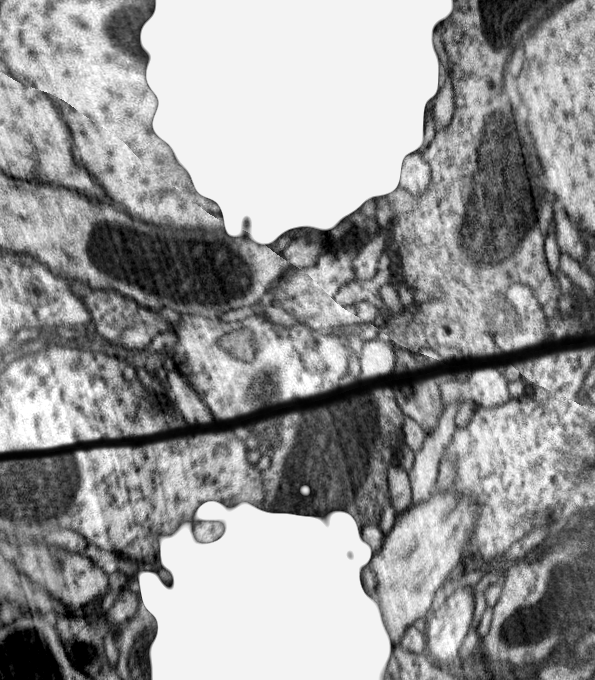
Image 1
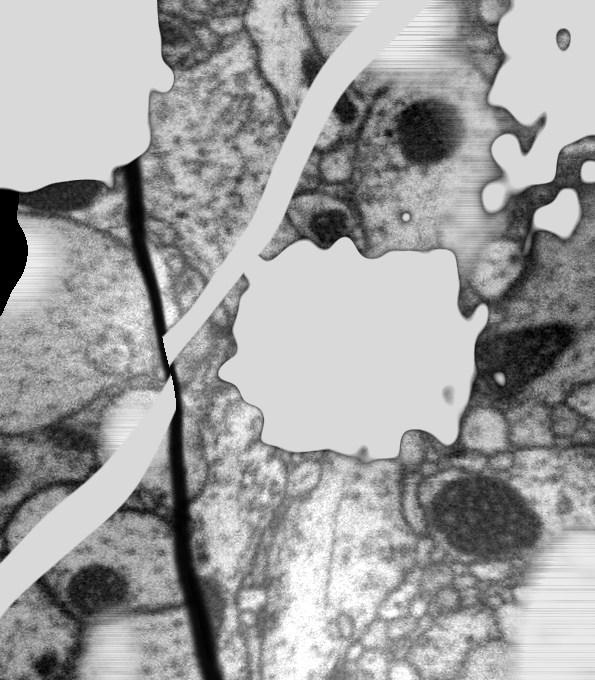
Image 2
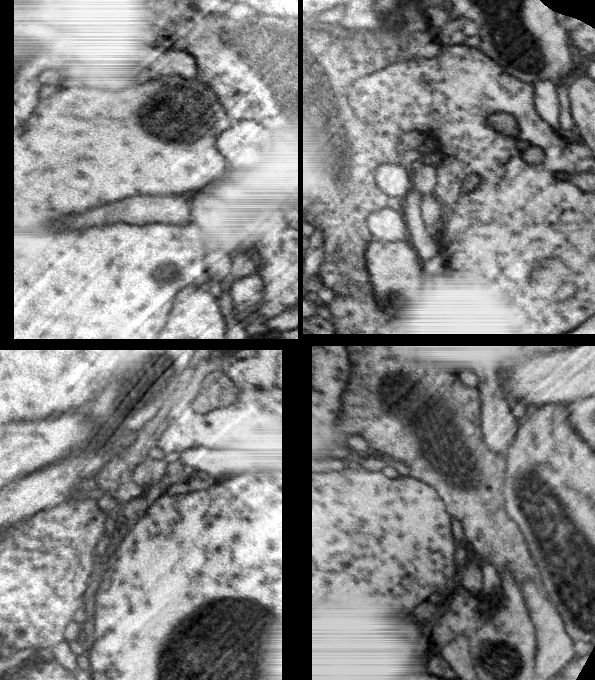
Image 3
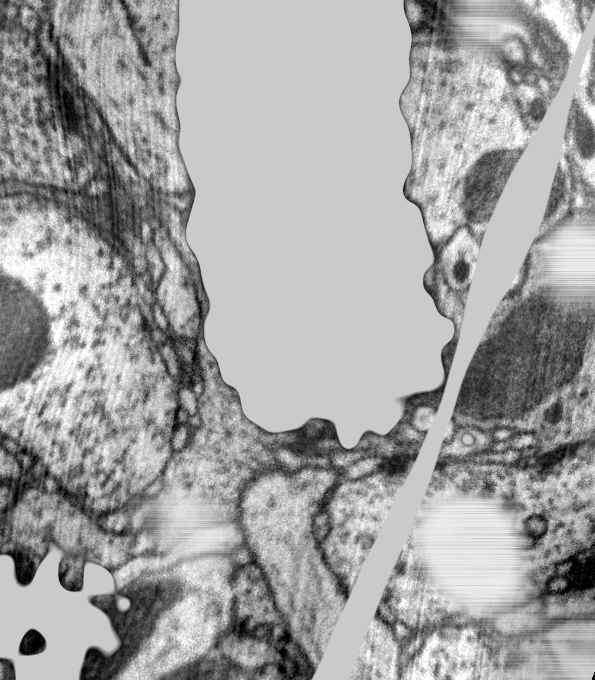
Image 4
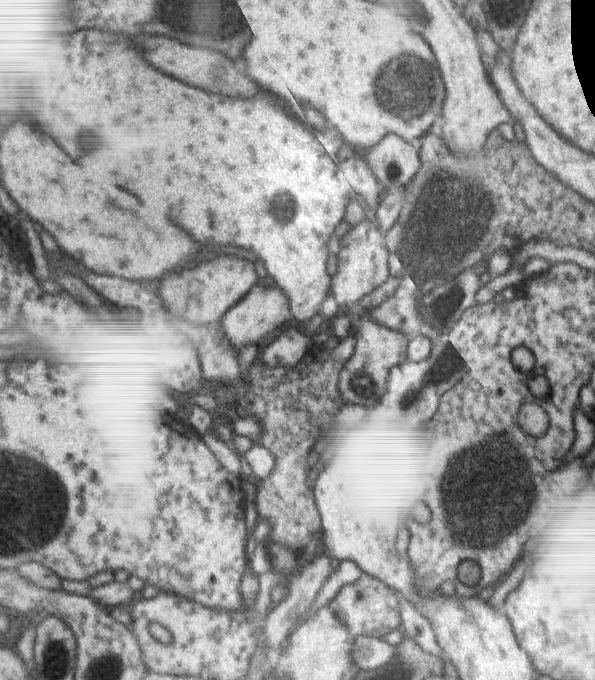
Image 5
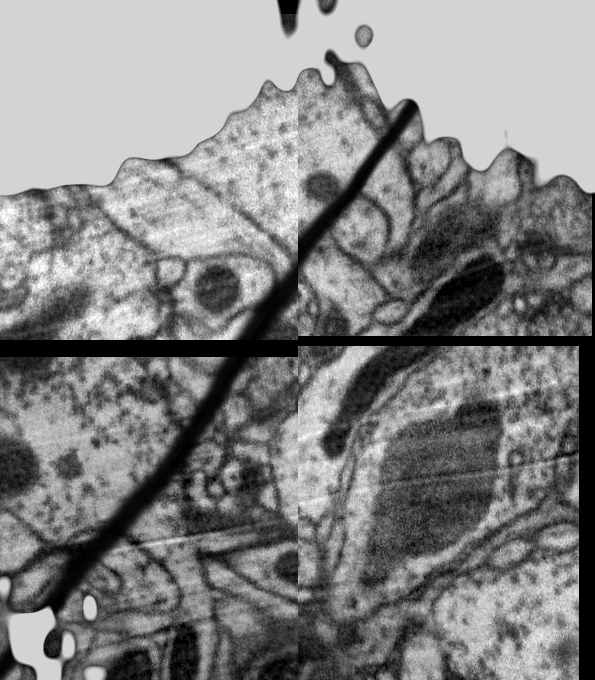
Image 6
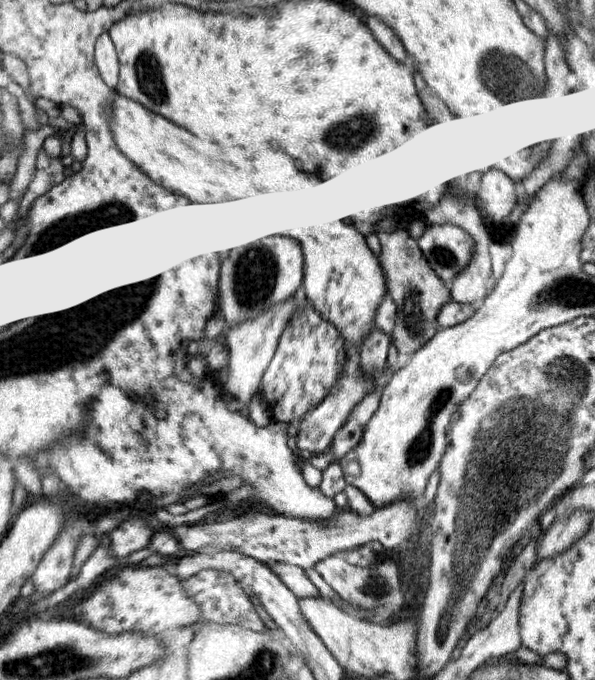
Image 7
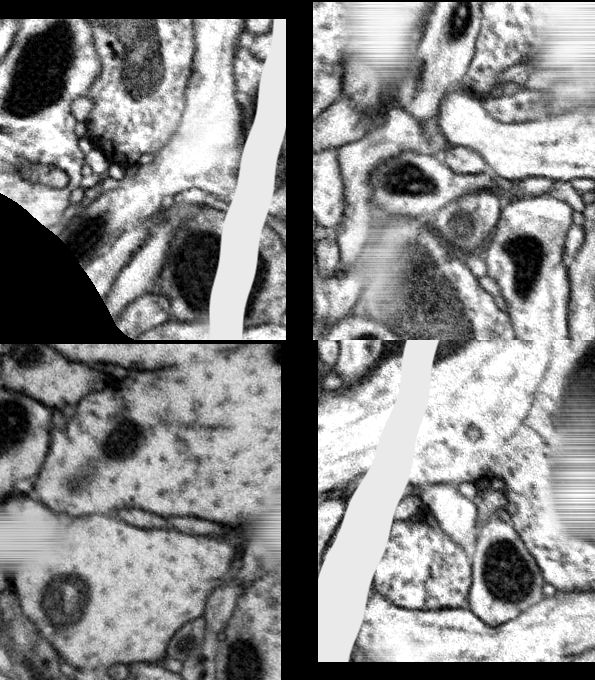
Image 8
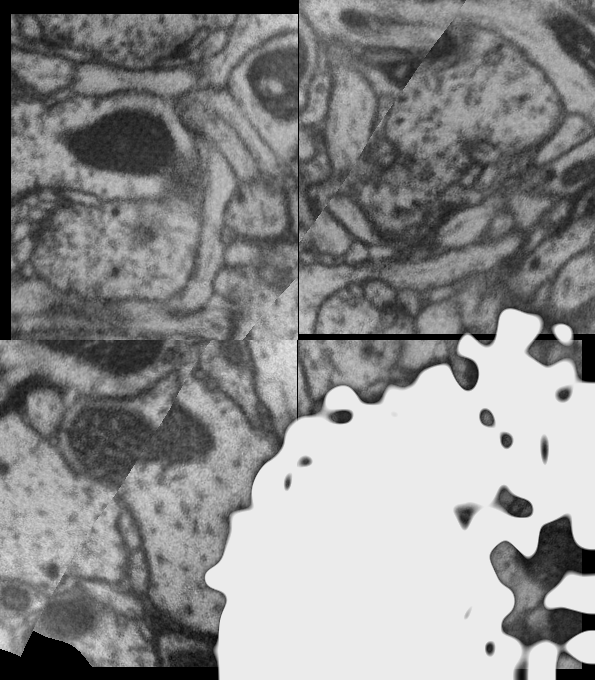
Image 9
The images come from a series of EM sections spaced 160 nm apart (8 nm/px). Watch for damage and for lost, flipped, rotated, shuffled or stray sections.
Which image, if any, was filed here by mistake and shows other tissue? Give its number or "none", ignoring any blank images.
2

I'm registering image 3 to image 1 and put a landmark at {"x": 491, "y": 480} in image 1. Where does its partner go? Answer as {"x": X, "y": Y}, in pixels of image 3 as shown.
{"x": 523, "y": 257}

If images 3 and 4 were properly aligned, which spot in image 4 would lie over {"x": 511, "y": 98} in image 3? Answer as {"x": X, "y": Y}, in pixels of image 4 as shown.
{"x": 580, "y": 528}

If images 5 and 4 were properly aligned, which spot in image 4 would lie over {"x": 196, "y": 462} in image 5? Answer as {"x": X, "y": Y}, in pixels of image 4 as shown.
{"x": 151, "y": 384}

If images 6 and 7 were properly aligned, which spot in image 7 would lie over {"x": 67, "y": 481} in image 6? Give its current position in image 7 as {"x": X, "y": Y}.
{"x": 115, "y": 468}

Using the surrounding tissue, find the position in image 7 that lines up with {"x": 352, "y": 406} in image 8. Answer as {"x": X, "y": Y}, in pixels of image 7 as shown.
{"x": 217, "y": 481}

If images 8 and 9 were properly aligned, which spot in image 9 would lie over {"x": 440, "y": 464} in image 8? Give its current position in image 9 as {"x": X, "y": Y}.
{"x": 453, "y": 324}

